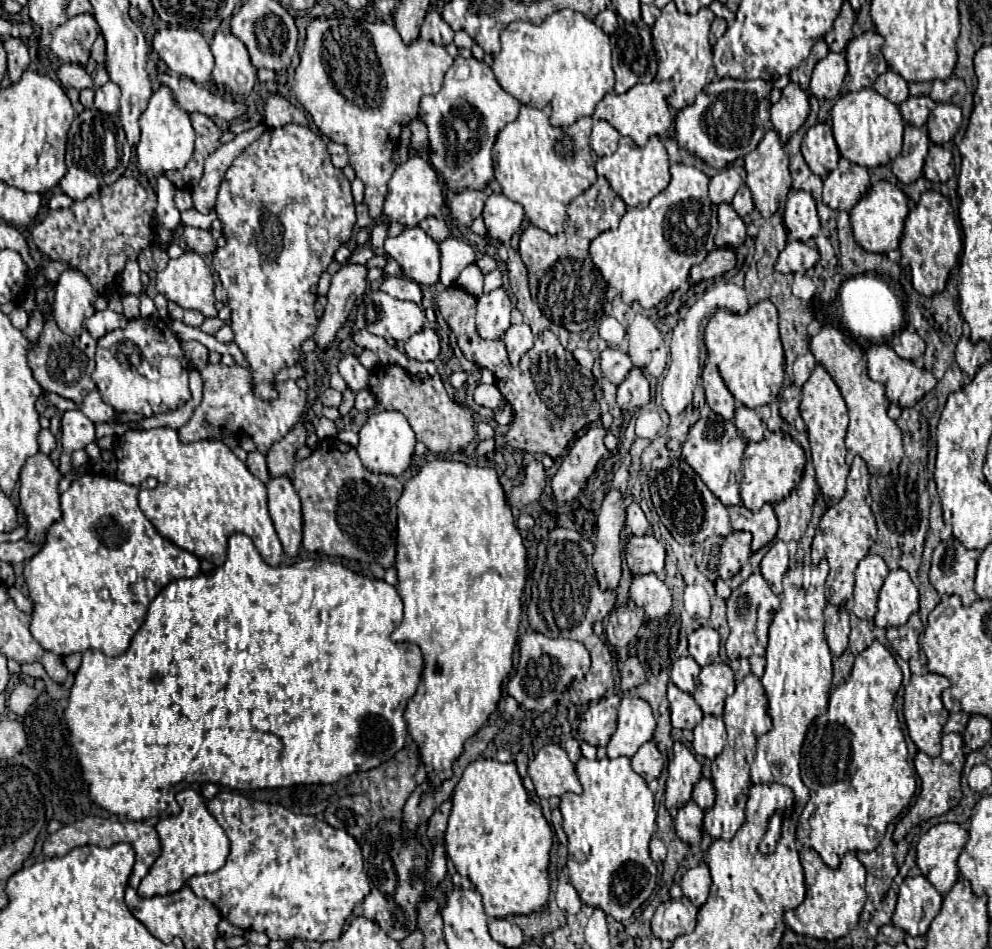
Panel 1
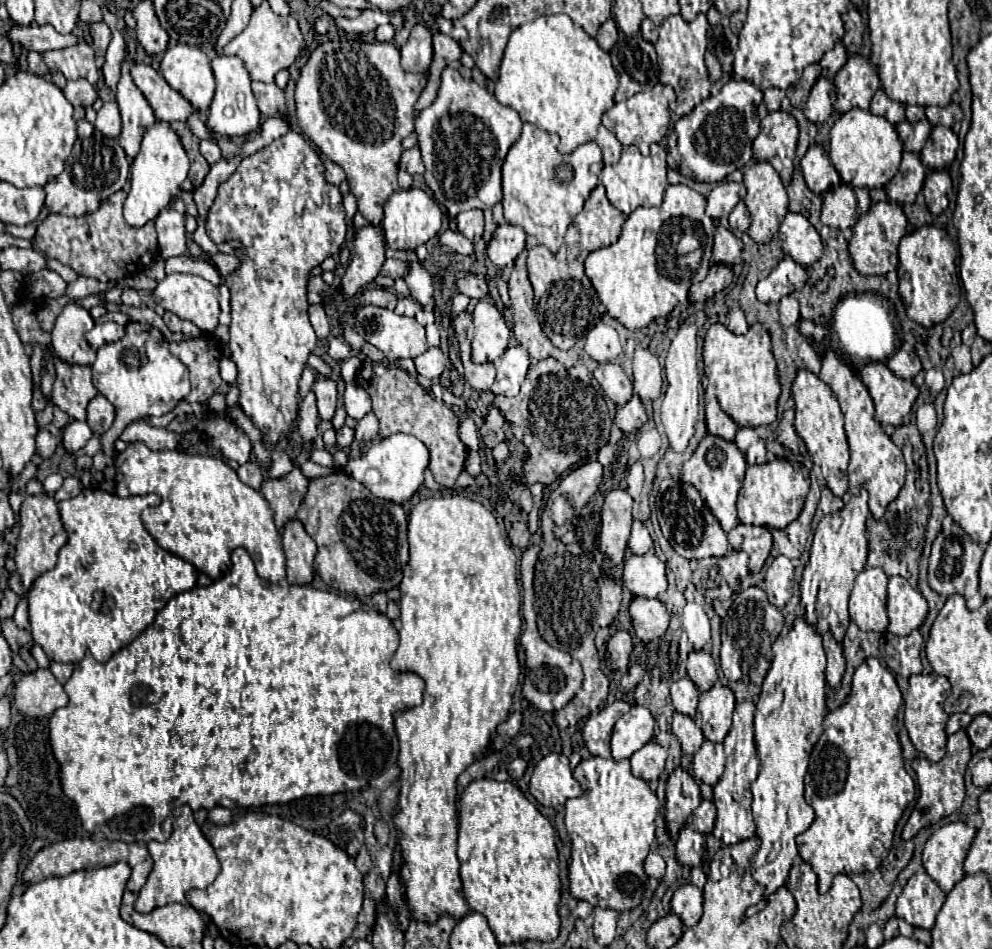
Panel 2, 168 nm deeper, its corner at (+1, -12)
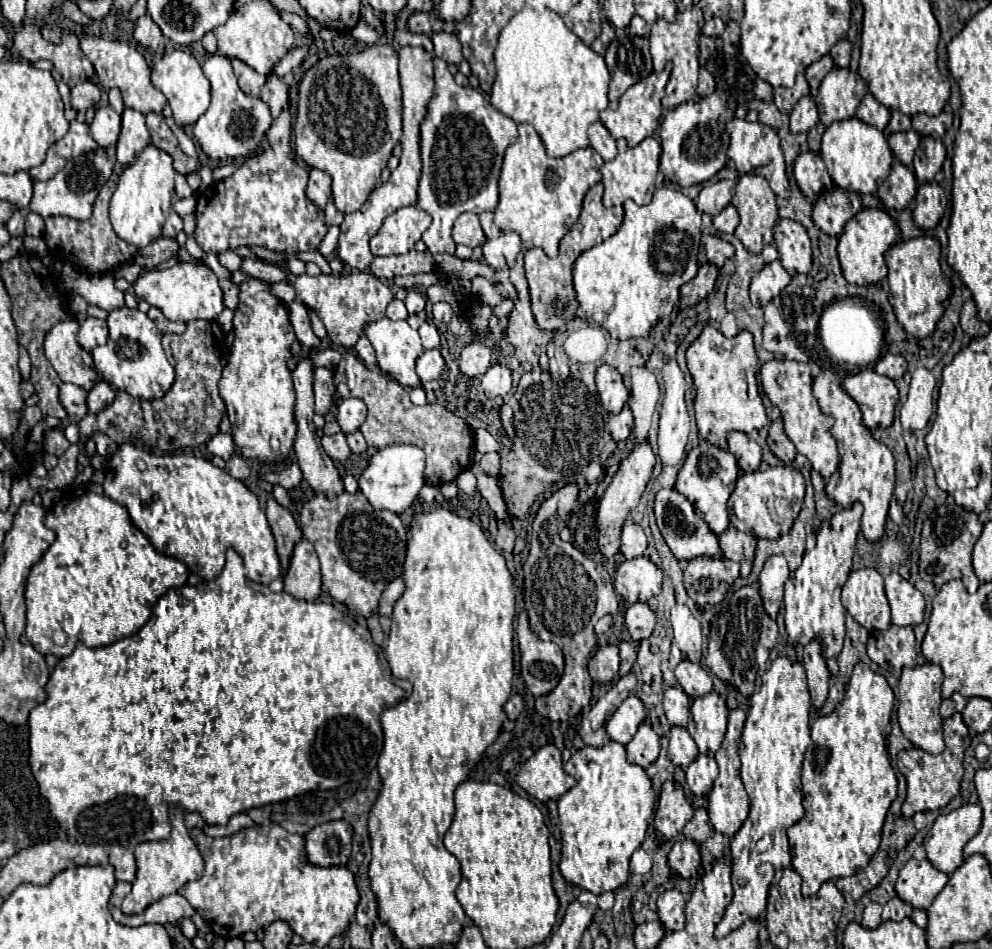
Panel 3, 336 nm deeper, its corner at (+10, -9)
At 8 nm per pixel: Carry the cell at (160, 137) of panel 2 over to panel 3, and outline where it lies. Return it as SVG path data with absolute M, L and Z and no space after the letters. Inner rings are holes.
M149 144L133 162L123 170L119 176L117 190L111 196L111 224L115 234L125 240L127 244L133 244L137 248L145 248L153 240L161 236L161 228L171 214L171 200L173 200L173 164L171 156L163 154L159 148Z

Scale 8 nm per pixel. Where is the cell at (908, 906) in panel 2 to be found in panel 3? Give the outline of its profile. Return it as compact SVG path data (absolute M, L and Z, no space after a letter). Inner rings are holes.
M911 858L899 872L895 890L897 896L905 902L911 902L913 908L929 908L935 896L943 890L949 876L937 870L927 858Z

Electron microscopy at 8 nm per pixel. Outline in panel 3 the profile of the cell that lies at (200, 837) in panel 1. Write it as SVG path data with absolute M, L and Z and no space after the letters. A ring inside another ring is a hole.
M173 806L171 808L171 836L159 842L143 842L135 848L135 862L137 862L137 878L133 882L131 892L125 896L121 910L123 914L141 914L149 904L157 902L163 896L175 894L183 884L203 876L203 856L197 850L195 842L189 838L189 832L183 824L183 810Z

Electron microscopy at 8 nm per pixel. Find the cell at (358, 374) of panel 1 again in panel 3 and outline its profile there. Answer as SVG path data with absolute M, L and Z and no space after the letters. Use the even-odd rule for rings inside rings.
M347 398L339 404L339 412L337 412L337 422L341 426L341 432L345 436L353 434L355 430L361 428L361 424L365 422L367 416L367 408L359 398Z

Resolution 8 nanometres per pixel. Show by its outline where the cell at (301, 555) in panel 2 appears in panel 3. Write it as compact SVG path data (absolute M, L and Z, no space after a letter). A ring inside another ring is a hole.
M301 540L295 546L289 572L285 576L285 592L307 602L315 602L321 594L321 568L319 558L309 540Z

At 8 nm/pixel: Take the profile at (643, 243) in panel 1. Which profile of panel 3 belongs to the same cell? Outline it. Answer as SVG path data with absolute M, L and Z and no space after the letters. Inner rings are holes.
M659 188L659 190L655 190L653 200L651 200L649 204L645 204L645 206L637 206L633 200L627 200L627 202L623 204L623 208L625 208L625 220L623 220L621 228L619 228L611 238L607 238L607 240L601 242L599 246L593 246L591 250L583 252L583 254L577 258L577 262L575 262L575 266L573 266L575 296L577 296L577 302L579 302L581 310L583 310L585 320L603 326L613 338L617 338L617 340L649 338L651 328L653 328L661 318L667 318L667 316L671 314L673 306L679 302L679 288L697 274L697 250L699 250L699 240L701 240L701 216L699 216L693 200L689 200L685 194L681 194L681 192L677 192L677 190L671 190L671 188Z

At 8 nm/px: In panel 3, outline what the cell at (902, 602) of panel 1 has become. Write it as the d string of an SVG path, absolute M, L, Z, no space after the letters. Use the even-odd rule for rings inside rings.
M891 572L885 578L885 592L891 604L891 618L895 626L915 626L925 618L923 594L907 582L899 572Z

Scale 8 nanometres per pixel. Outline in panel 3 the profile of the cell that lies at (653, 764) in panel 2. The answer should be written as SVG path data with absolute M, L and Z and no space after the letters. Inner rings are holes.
M643 722L637 730L637 734L633 736L633 740L625 746L627 748L627 760L635 762L643 768L647 768L649 764L653 764L659 756L659 736L653 732L653 728Z

